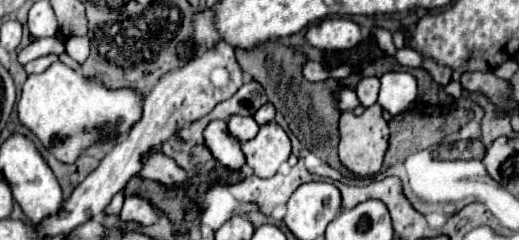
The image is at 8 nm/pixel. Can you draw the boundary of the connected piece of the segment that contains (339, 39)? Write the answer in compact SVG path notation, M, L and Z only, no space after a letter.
M326 18L308 28L306 40L320 50L348 50L362 40L362 32L350 18Z

